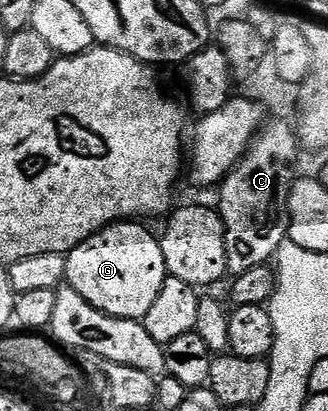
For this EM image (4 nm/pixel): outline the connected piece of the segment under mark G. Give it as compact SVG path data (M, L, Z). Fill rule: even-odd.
M130 219L108 225L65 254L65 284L109 317L142 321L166 282L168 274L161 240L142 225L145 224Z

